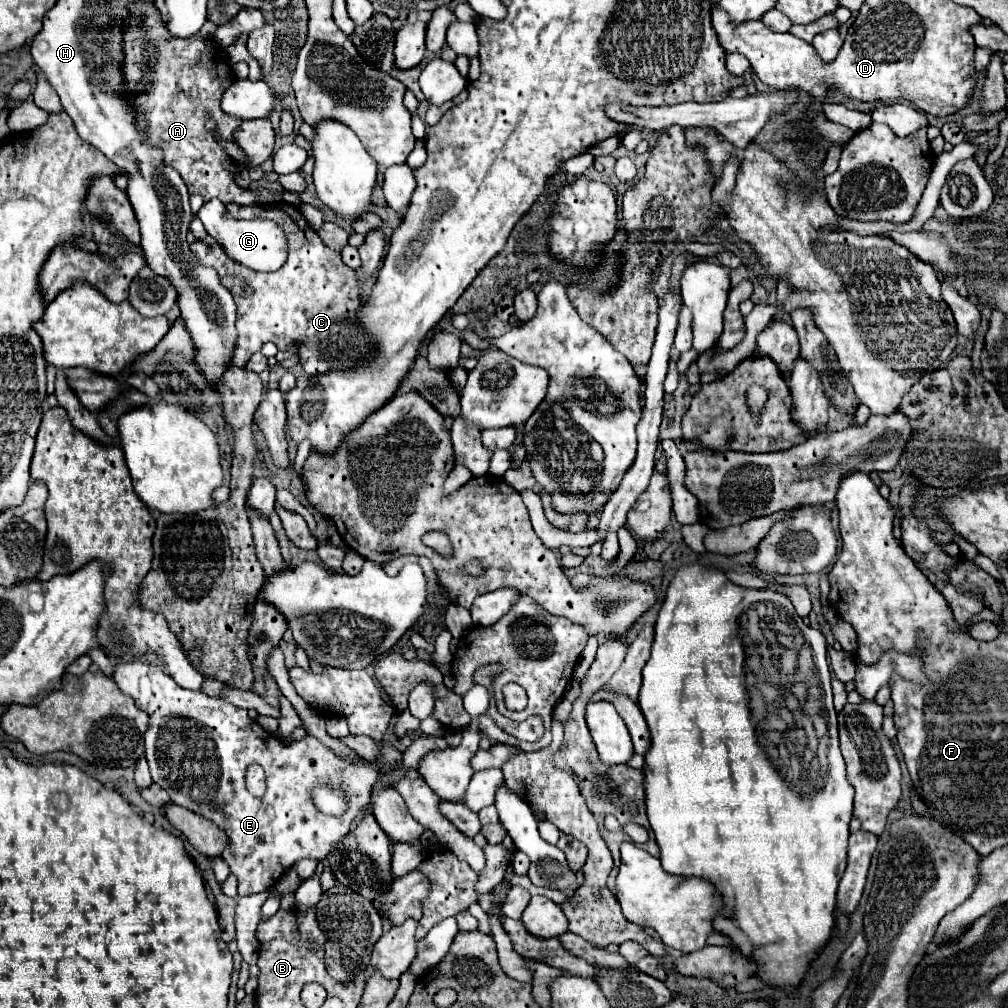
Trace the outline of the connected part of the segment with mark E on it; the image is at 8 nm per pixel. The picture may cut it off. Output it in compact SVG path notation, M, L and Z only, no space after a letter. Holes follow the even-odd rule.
M148 652L128 664L114 660L114 682L124 694L132 696L134 704L150 718L144 742L152 780L170 794L174 804L186 806L188 810L212 820L220 830L226 832L228 846L224 848L222 858L228 862L230 872L238 878L238 896L250 896L272 888L278 878L302 858L324 860L326 854L342 840L342 836L346 836L356 814L370 804L372 786L380 776L378 770L366 760L352 762L342 758L314 736L306 736L300 742L284 746L274 734L262 730L256 720L250 720L244 708L238 708L222 698L210 698L202 692L180 688L170 676L162 672L162 666L156 664L156 658L158 656ZM250 764L260 764L266 772L268 790L264 798L252 796L246 788L244 774ZM314 784L342 788L348 796L346 812L342 816L326 816L318 812L312 802Z

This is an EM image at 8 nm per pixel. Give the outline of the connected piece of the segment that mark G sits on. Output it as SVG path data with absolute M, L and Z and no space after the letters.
M210 200L206 202L200 212L198 218L202 220L206 232L222 246L222 250L230 256L230 260L258 270L258 272L274 272L278 268L282 268L282 264L288 258L288 242L284 236L284 230L274 222L274 220L266 220L266 218L254 218L254 220L238 220L232 218L226 210L226 206L220 200Z

